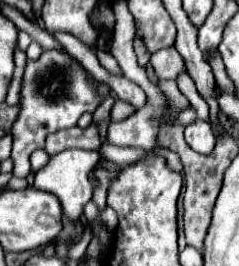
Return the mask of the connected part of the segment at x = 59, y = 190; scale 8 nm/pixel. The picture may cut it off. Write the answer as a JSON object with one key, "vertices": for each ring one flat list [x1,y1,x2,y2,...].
{"vertices":[[66,149,62,153,58,153,58,155,52,155,50,161,42,169,36,171,34,187,54,193,62,203,64,215,68,215,68,219,76,221,76,219,80,219,84,205,92,199,94,187,88,181,88,175,94,169,94,165,98,163,98,159,100,157,98,157,96,151,84,151,84,149]]}

